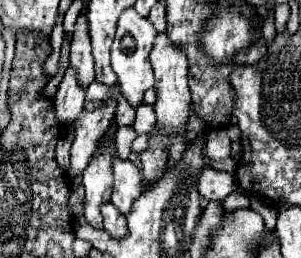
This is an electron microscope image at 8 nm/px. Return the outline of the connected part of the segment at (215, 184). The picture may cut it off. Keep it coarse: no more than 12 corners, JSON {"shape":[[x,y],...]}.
{"shape":[[204,157],[198,191],[208,201],[220,201],[238,189],[236,177],[212,167]]}

